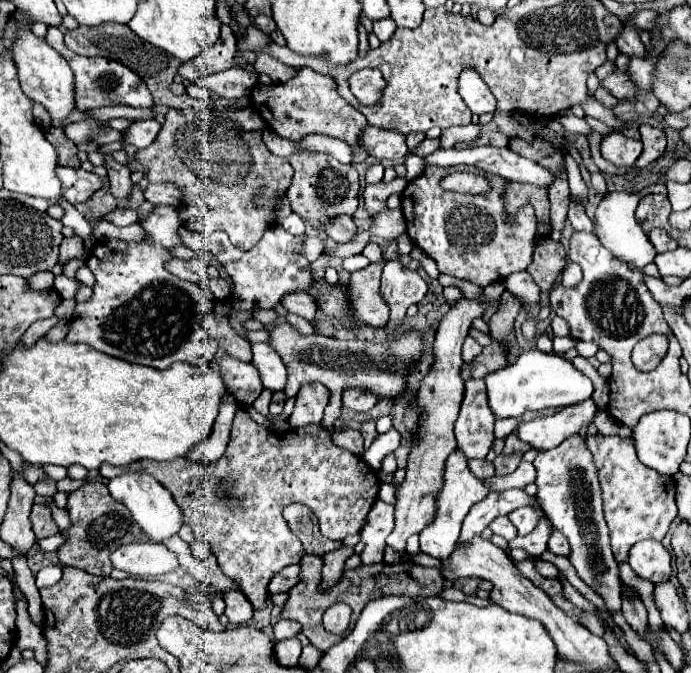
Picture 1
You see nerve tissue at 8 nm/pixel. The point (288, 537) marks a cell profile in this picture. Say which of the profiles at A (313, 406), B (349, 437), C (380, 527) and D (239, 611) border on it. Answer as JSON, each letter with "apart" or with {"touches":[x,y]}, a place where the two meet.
{"A":{"touches":[305,425]},"B":{"touches":[342,446]},"C":{"touches":[367,515]},"D":{"touches":[247,599]}}

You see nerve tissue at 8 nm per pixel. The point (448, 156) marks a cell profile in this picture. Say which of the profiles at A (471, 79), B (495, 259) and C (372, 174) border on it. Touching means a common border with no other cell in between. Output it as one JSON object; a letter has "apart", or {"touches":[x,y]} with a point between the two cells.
{"A":"apart","B":{"touches":[455,165]},"C":"apart"}

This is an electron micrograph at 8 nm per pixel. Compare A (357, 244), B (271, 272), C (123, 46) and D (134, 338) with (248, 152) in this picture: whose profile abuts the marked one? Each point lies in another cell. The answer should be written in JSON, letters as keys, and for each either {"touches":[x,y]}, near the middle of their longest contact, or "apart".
{"A":"apart","B":{"touches":[235,245]},"C":{"touches":[183,109]},"D":{"touches":[178,217]}}

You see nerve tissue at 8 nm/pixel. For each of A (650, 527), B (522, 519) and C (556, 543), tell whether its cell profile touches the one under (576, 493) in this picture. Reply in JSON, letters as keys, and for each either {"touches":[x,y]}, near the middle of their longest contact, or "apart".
{"A":{"touches":[602,502]},"B":{"touches":[542,509]},"C":{"touches":[565,538]}}

